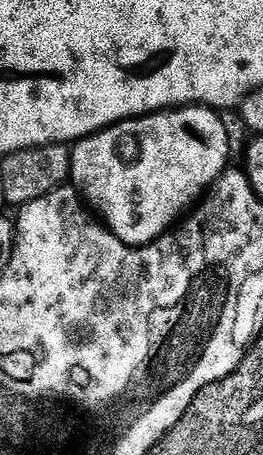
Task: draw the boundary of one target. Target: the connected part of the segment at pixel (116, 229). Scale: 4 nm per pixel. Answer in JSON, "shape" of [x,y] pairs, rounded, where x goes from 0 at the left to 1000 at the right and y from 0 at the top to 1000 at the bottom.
{"shape":[[[688,235],[452,266],[376,292],[285,312],[274,327],[270,404],[323,453],[464,534],[506,543],[567,538],[643,510],[787,426],[871,369],[882,319],[833,246],[772,235]]]}

